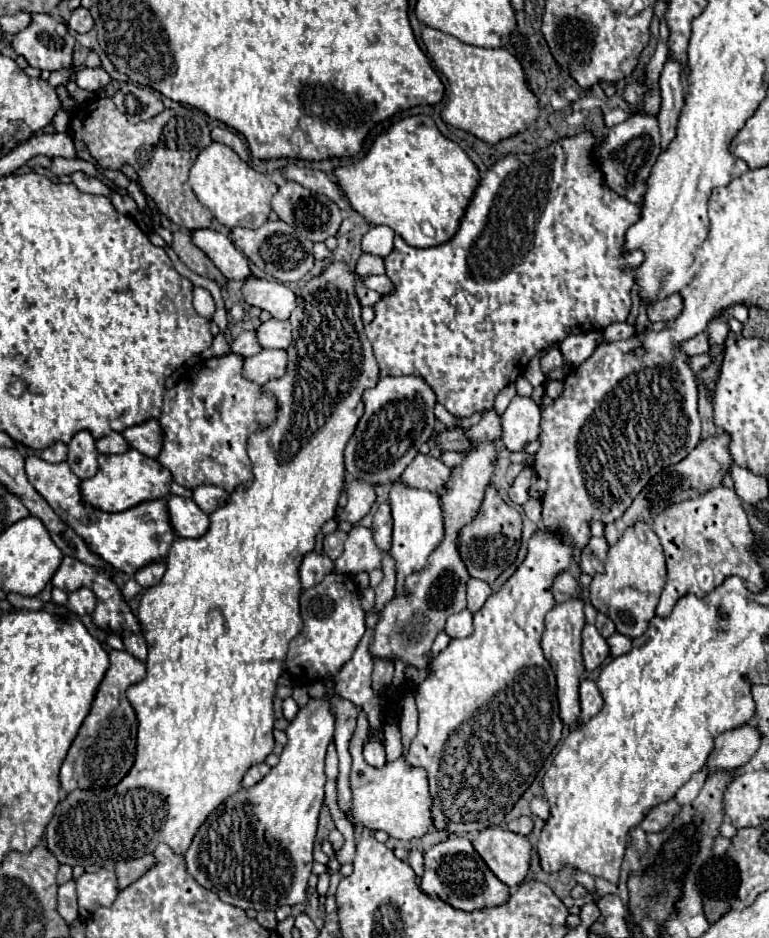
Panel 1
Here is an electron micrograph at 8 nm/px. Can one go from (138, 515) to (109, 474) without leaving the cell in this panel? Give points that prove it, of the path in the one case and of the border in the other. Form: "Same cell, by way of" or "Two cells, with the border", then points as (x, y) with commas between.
Two cells, with the border (101, 510), (110, 513), (121, 513), (123, 510), (128, 510), (137, 504), (141, 504), (141, 502), (145, 502), (145, 500), (160, 498)

